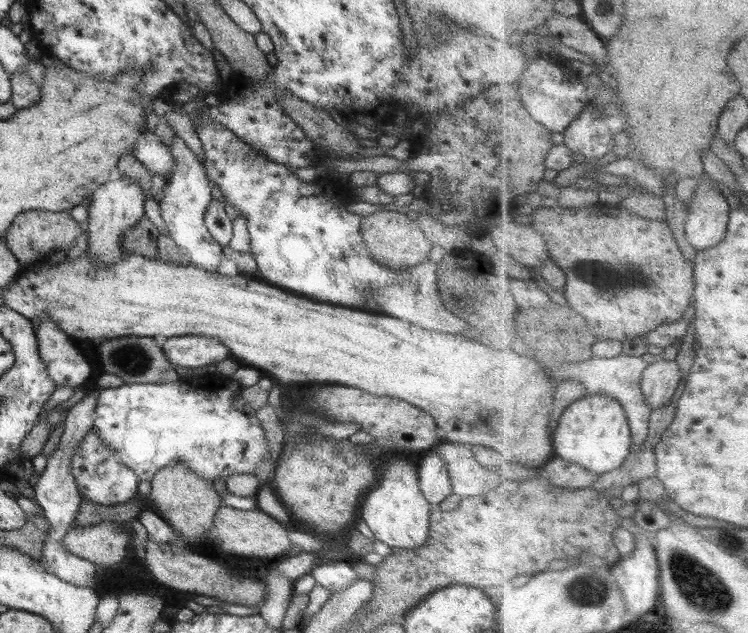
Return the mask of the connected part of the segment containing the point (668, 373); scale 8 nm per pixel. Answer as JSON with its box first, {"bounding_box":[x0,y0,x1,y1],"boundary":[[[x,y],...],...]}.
{"bounding_box":[643,358,682,408],"boundary":[[[657,358],[656,362],[646,368],[643,378],[643,390],[648,402],[656,408],[668,406],[680,384],[682,384],[682,370],[676,360]]]}

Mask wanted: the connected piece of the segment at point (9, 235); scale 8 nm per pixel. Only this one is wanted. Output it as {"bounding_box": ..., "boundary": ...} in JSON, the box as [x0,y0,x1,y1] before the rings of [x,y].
{"bounding_box":[4,210,82,270],"boundary":[[[28,210],[20,213],[7,228],[4,237],[6,246],[16,258],[23,270],[36,265],[59,249],[72,247],[72,243],[82,235],[82,227],[72,218],[70,211],[50,212],[47,210]]]}

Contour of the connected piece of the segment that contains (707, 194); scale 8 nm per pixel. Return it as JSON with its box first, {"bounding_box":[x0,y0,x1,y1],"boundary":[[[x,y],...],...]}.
{"bounding_box":[686,181,732,251],"boundary":[[[701,181],[686,223],[689,243],[699,251],[724,243],[732,216],[732,204],[716,182]]]}

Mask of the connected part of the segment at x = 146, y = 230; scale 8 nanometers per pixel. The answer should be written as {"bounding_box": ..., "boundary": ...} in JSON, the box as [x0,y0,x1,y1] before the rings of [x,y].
{"bounding_box":[119,214,159,258],"boundary":[[[145,214],[136,225],[123,234],[119,244],[126,252],[140,254],[148,258],[158,258],[156,241],[159,235],[159,229]]]}

